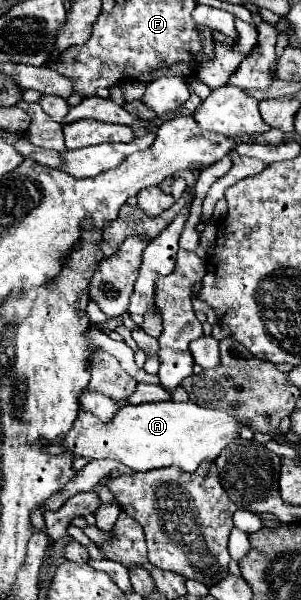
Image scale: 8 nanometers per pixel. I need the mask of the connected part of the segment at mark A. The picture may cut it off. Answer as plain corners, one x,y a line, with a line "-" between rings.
154,402
154,404
124,404
110,422
100,422
94,414
80,408
72,430
60,444
46,446
52,456
72,452
88,460
116,460
136,472
154,468
178,466
184,472
194,472
202,460
216,460
224,446
238,438
240,422
222,410
196,406
194,402

